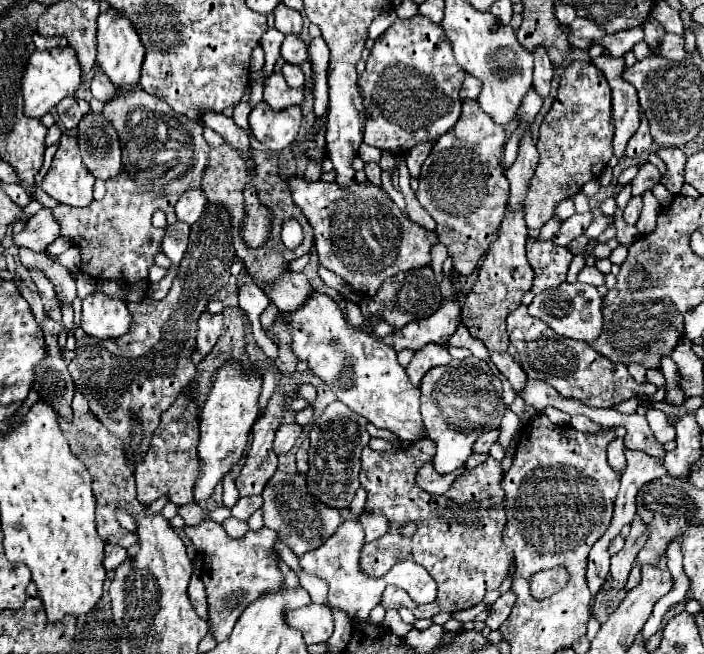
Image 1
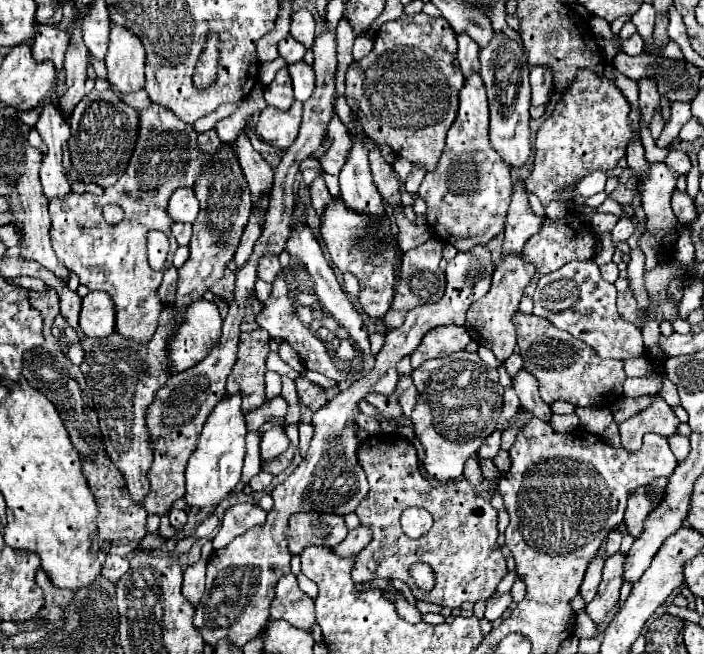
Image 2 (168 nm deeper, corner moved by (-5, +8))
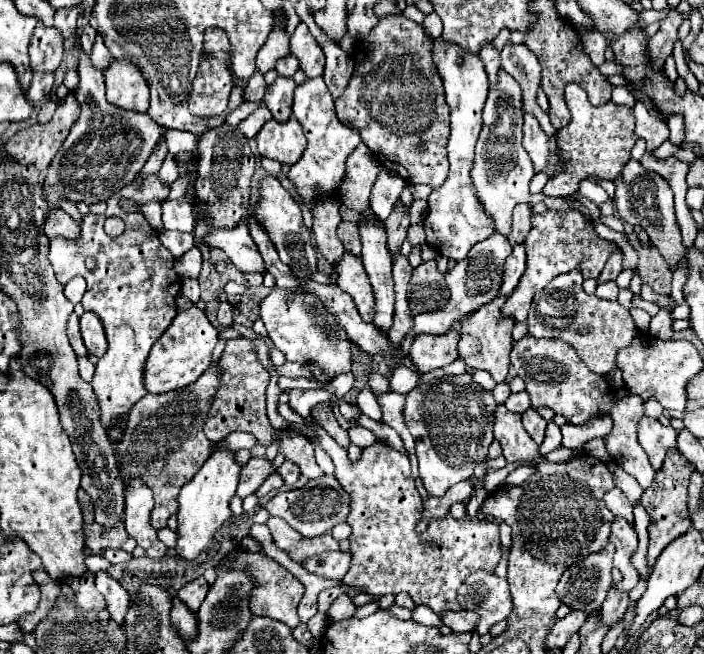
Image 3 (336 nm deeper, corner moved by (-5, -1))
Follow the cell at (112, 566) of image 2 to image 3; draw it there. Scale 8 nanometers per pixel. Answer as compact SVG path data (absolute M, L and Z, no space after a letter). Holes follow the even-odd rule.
M104 571L96 573L96 587L106 597L110 619L116 621L118 625L122 625L124 617L126 617L126 611L130 607L130 595L128 595L128 591L118 581L114 581L112 577L108 577Z

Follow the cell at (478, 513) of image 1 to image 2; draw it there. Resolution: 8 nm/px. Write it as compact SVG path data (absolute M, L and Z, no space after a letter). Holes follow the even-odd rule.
M400 434L368 436L358 448L358 460L364 466L370 490L362 504L358 504L356 514L362 524L372 528L374 538L358 552L352 580L370 582L376 578L398 578L410 586L416 600L450 608L458 608L464 602L476 604L478 600L488 600L500 580L508 574L506 558L496 542L498 510L490 504L488 480L482 478L480 486L472 486L468 480L452 484L426 480L416 466L414 446ZM408 506L426 508L434 518L432 530L418 540L410 540L400 528L400 514ZM414 562L426 562L436 572L436 586L430 594L424 594L414 586L414 580L408 574L408 566Z

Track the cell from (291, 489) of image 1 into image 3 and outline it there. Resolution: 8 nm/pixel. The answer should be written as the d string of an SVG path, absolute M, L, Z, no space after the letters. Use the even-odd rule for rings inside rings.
M270 517L268 527L272 531L274 543L282 551L286 551L290 555L290 559L294 559L296 563L306 563L314 555L339 550L339 542L333 538L331 531L319 537L302 537L300 533L290 529L290 525L286 521L282 521L278 517Z

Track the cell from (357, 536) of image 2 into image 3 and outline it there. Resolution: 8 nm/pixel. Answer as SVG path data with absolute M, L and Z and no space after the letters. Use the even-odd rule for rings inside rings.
M342 551L322 553L322 557L312 557L304 565L306 571L324 579L334 579L334 581L342 581L348 567L350 567L350 553L342 553Z

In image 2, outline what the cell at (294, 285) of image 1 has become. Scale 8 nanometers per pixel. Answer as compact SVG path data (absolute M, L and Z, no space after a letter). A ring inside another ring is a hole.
M264 256L258 264L258 278L264 282L274 284L274 280L282 274L282 266L276 256Z

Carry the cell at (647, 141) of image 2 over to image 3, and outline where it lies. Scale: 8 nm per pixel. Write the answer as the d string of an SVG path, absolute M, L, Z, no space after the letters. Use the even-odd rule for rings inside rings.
M614 87L612 89L612 101L616 105L628 105L628 107L634 107L634 97L630 95L630 91L626 87Z

